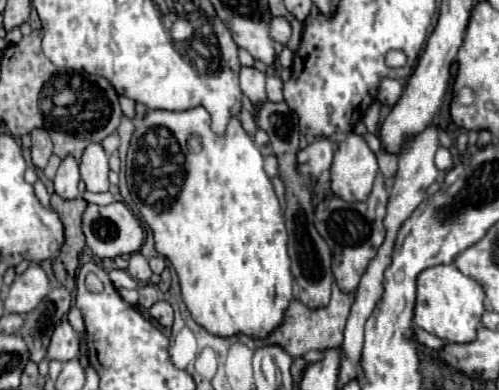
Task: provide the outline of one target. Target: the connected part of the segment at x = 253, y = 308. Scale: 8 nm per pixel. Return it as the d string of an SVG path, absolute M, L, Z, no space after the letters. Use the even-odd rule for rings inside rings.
M205 108L185 112L149 110L137 126L127 154L129 192L141 218L153 232L155 250L175 268L183 302L193 320L213 336L245 334L267 338L283 324L285 310L293 300L293 276L289 272L281 206L263 170L263 156L241 122L231 118L225 136L217 136L209 128L209 122ZM161 130L167 130L169 138L163 138Z

